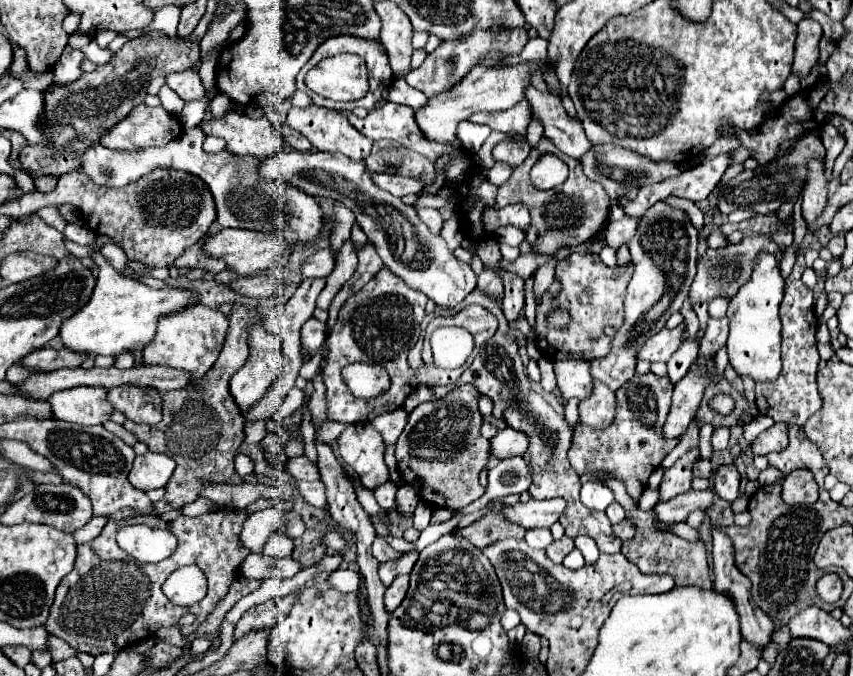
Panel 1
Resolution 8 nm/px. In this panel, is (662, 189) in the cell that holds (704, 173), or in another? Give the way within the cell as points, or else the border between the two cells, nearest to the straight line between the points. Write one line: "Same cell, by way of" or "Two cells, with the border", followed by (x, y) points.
Same cell, by way of (683, 181)

